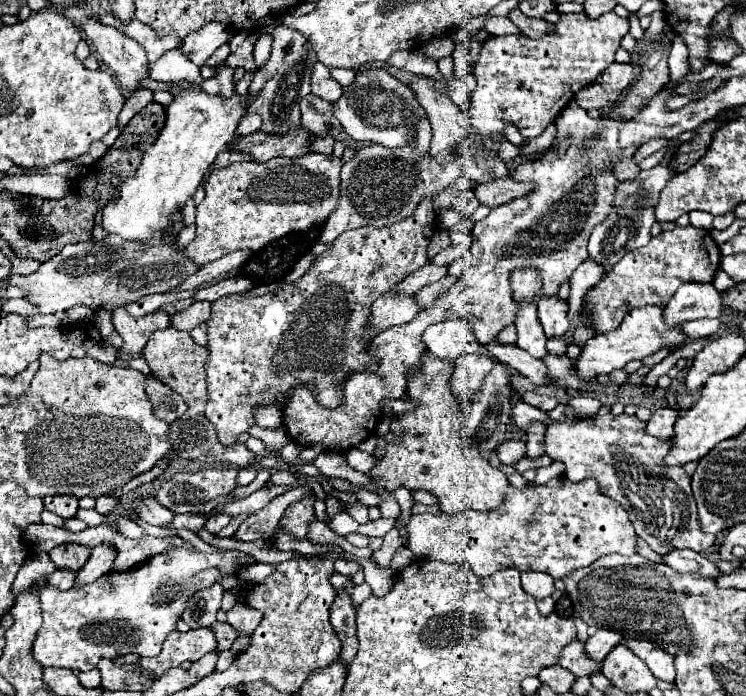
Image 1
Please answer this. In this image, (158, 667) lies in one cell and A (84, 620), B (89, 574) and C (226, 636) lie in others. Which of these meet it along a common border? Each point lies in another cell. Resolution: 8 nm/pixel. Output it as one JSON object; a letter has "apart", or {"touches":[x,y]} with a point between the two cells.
{"A":{"touches":[161,646]},"B":"apart","C":{"touches":[214,636]}}

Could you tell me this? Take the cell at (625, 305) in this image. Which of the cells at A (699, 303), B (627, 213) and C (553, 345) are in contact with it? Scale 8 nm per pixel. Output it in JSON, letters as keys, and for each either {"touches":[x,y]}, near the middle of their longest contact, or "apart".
{"A":{"touches":[695,281]},"B":{"touches":[626,253]},"C":"apart"}

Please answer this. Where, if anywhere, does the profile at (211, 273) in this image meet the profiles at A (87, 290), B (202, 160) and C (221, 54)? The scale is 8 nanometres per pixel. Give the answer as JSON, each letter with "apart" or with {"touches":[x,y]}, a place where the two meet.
{"A":{"touches":[183,280]},"B":"apart","C":"apart"}

